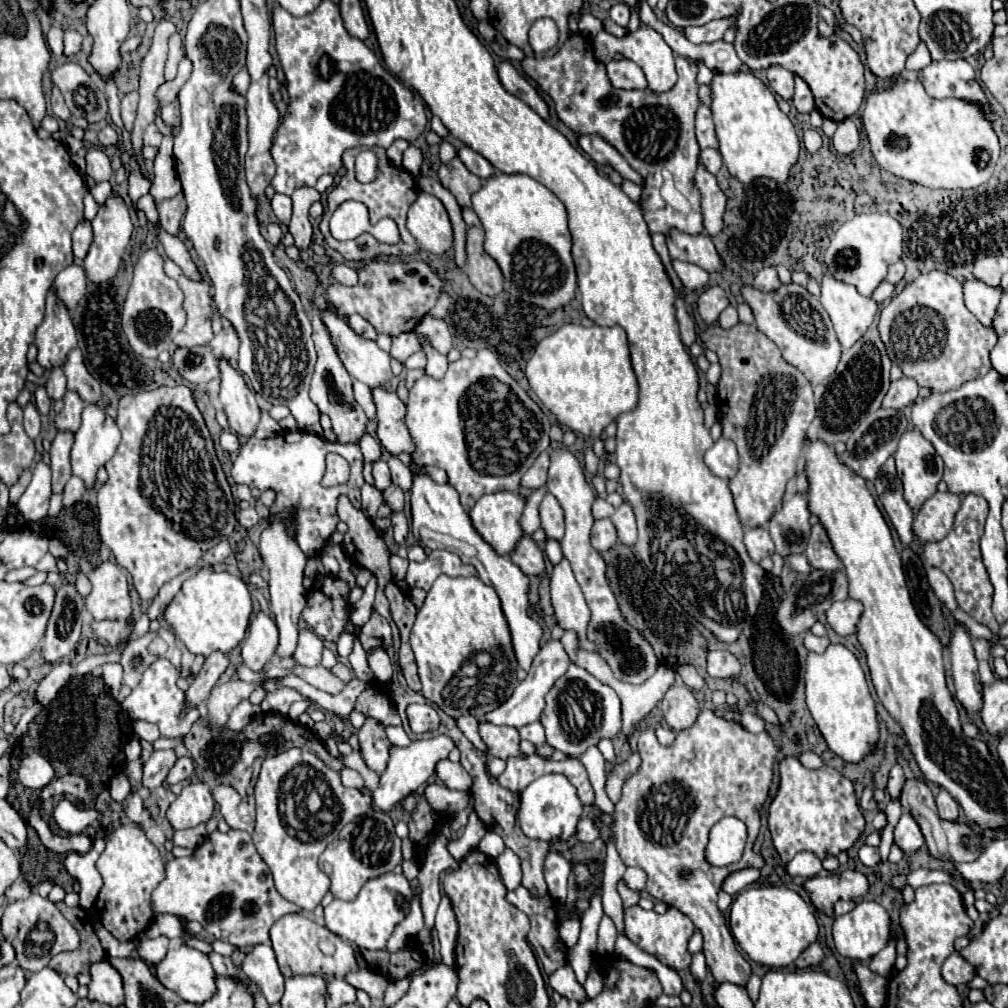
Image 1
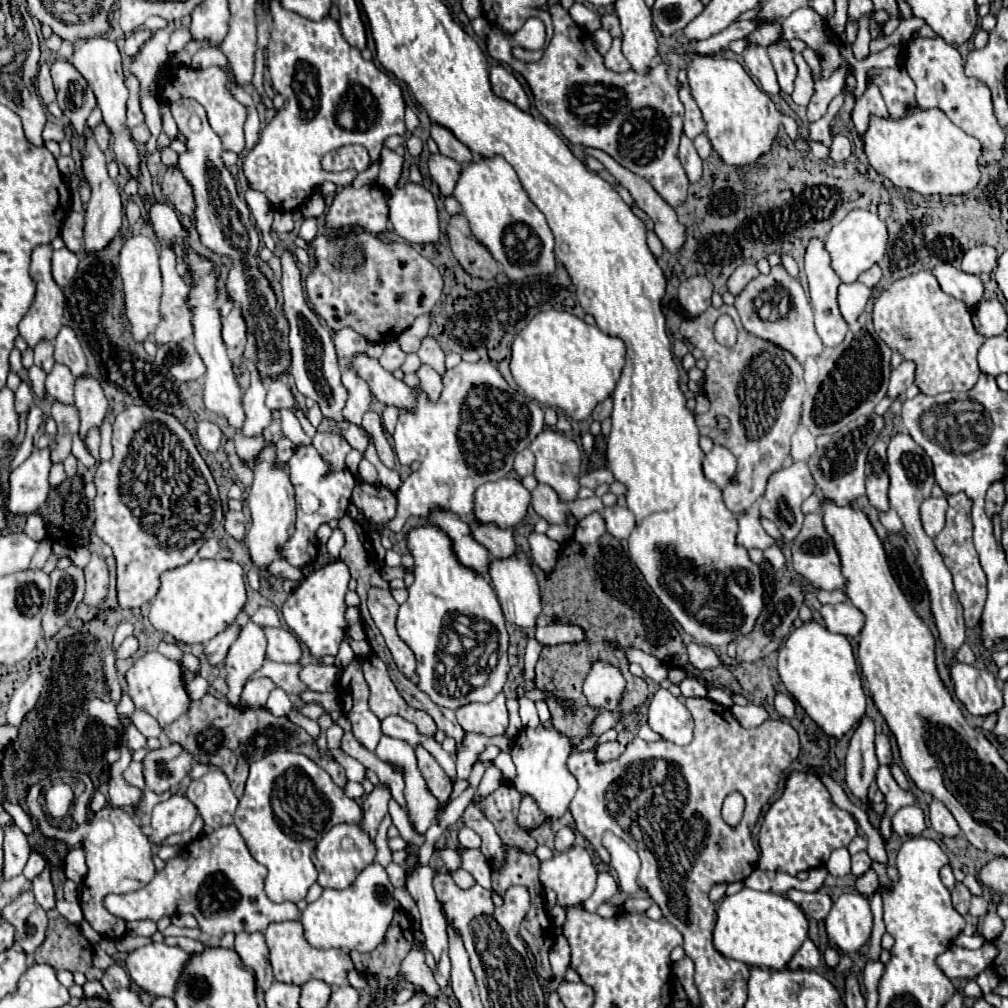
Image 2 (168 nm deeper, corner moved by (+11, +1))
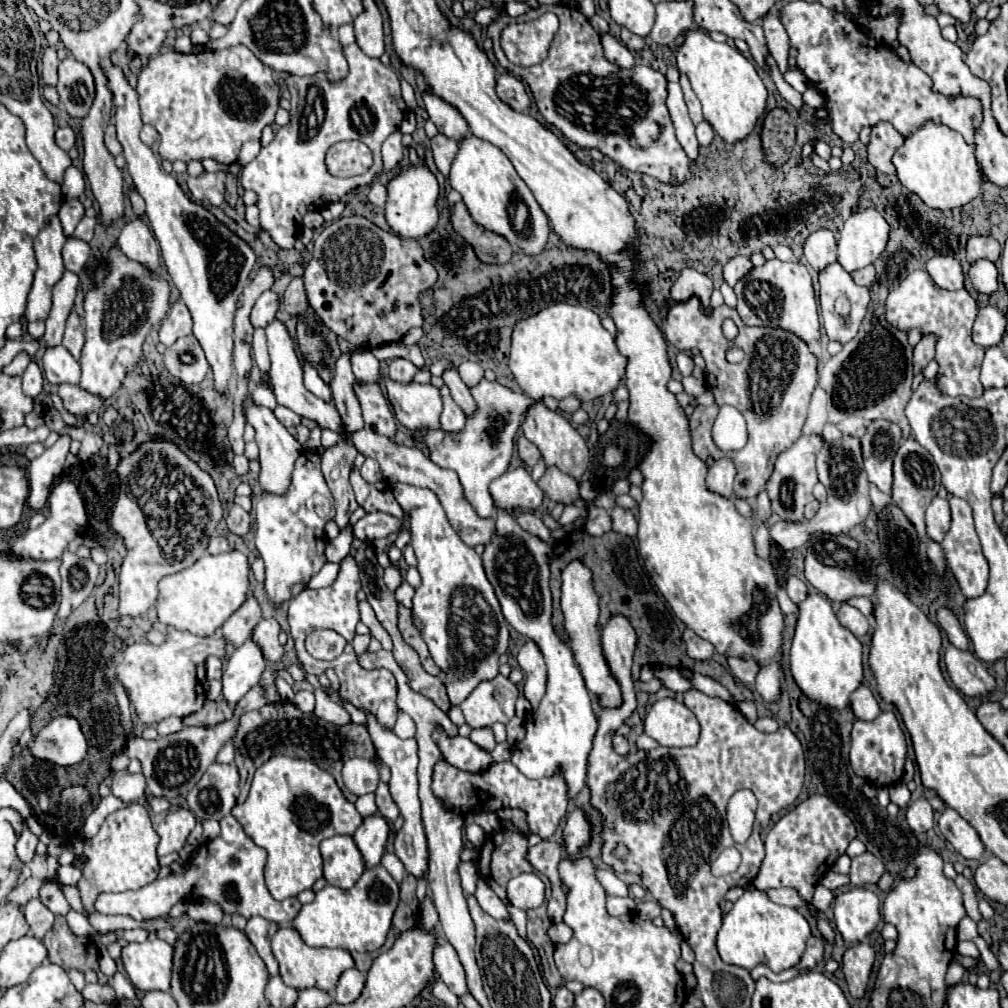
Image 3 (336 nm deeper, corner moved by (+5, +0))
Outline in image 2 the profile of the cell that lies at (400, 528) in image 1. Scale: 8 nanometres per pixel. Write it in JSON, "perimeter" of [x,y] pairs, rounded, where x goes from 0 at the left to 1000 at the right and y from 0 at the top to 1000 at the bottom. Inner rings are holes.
{"perimeter":[[[354,477],[348,497],[372,521],[380,521],[380,519],[388,517],[394,507],[392,489],[388,489],[386,485],[382,485],[378,481],[366,481],[366,479]]]}

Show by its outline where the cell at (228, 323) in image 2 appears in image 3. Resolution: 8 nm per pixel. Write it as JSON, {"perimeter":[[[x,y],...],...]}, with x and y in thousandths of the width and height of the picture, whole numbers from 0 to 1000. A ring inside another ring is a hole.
{"perimeter":[[[263,288],[263,290],[255,296],[255,300],[253,300],[253,304],[251,304],[249,321],[263,325],[263,323],[273,315],[275,306],[277,306],[277,292],[271,290],[271,288]]]}

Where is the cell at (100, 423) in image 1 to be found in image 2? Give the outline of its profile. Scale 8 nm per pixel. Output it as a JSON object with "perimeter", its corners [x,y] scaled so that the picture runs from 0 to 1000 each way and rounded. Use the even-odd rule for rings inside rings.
{"perimeter":[[[82,374],[74,378],[74,404],[78,410],[78,434],[80,438],[86,436],[90,426],[98,426],[106,408],[106,398],[102,392],[100,382],[90,376]]]}

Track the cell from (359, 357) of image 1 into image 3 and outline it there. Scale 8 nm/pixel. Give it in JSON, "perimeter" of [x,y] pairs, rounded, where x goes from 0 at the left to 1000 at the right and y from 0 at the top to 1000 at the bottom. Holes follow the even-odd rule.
{"perimeter":[[[382,375],[382,383],[396,421],[400,421],[406,427],[438,425],[436,415],[439,407],[439,395],[436,385],[414,379],[392,381],[386,375]]]}

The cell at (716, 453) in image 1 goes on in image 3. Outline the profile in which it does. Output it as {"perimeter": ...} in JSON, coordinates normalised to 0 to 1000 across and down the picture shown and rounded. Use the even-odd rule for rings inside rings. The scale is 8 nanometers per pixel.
{"perimeter":[[[723,454],[711,456],[701,470],[701,484],[713,492],[727,492],[727,476],[729,476],[729,460]]]}

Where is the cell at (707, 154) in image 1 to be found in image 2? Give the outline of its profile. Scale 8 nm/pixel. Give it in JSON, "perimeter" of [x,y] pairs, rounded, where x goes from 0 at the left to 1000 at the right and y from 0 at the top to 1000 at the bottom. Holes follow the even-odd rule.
{"perimeter":[[[693,134],[691,138],[688,138],[688,144],[689,144],[695,158],[701,158],[705,154],[705,142],[703,142],[703,138],[699,134]]]}

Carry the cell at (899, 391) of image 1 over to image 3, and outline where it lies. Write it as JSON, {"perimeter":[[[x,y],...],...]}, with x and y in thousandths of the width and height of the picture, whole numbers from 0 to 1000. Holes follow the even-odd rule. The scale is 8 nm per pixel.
{"perimeter":[[[920,331],[914,335],[914,339],[908,343],[908,351],[906,351],[906,357],[908,357],[908,369],[916,367],[926,355],[928,355],[928,341],[930,341],[930,333],[928,331]]]}

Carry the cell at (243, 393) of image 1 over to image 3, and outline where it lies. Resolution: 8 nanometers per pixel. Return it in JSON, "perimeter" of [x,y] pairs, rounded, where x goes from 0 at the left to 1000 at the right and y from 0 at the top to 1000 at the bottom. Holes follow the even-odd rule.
{"perimeter":[[[110,63],[108,67],[104,67],[104,71],[108,77],[108,87],[112,91],[112,103],[116,107],[116,137],[122,145],[128,173],[136,185],[136,190],[144,196],[144,212],[158,240],[164,264],[180,292],[182,302],[191,313],[191,331],[203,347],[203,353],[211,365],[213,385],[221,389],[231,371],[231,313],[235,308],[235,298],[251,270],[255,252],[241,236],[237,236],[221,220],[217,220],[201,202],[191,200],[170,173],[160,169],[160,163],[152,149],[138,139],[142,121],[136,103],[136,91],[128,85],[120,67]]]}

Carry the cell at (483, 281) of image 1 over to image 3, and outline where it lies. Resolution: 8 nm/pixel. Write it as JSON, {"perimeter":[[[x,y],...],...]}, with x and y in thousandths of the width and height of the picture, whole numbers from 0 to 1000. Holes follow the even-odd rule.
{"perimeter":[[[453,200],[449,204],[447,222],[449,222],[451,230],[455,230],[471,246],[471,252],[481,262],[501,262],[503,258],[507,258],[509,244],[499,234],[475,224],[467,216],[467,212],[459,200]]]}

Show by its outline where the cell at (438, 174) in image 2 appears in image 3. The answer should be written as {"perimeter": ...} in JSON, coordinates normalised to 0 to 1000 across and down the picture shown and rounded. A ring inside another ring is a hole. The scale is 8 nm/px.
{"perimeter":[[[434,133],[428,137],[428,149],[430,149],[436,171],[443,175],[443,171],[447,167],[447,159],[451,157],[451,151],[455,149],[455,141],[449,137],[443,137],[441,133]]]}

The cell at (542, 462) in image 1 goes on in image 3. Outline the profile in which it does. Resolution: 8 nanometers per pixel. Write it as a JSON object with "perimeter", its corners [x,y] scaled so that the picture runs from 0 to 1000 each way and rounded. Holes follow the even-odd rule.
{"perimeter":[[[519,431],[513,433],[513,448],[523,464],[529,464],[533,460],[533,456],[537,454],[537,448],[533,446],[533,442],[529,438],[525,438]]]}

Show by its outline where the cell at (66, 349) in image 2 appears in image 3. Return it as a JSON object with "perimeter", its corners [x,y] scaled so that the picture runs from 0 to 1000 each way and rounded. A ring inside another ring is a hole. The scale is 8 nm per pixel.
{"perimeter":[[[70,308],[68,315],[66,315],[66,323],[64,323],[64,331],[63,331],[63,343],[74,353],[78,355],[80,351],[80,345],[82,345],[82,339],[84,339],[84,329],[82,329],[82,321],[76,313],[74,308]]]}

